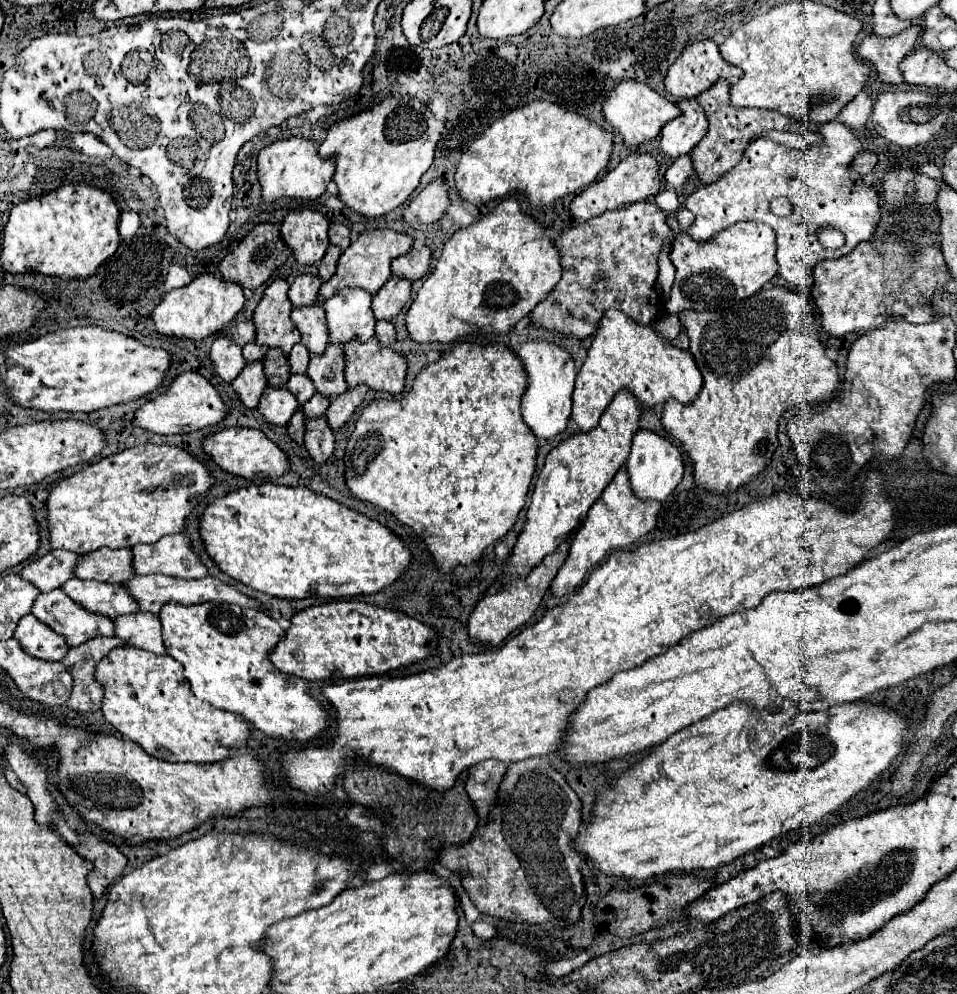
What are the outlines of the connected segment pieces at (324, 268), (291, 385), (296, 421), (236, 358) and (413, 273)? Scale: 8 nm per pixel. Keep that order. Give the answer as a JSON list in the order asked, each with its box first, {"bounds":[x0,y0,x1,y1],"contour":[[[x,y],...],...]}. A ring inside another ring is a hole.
[{"bounds":[318,245,342,281],"contour":[[[336,245],[328,247],[326,257],[322,257],[322,261],[318,263],[318,275],[322,277],[322,281],[328,281],[336,273],[336,263],[338,263],[340,253],[342,253],[340,247],[336,247]]]},{"bounds":[286,373,316,403],"contour":[[[302,373],[302,375],[292,375],[290,379],[288,379],[288,383],[286,383],[286,389],[288,391],[292,391],[296,397],[298,397],[298,403],[306,403],[314,393],[316,393],[316,387],[312,385],[312,379],[308,379],[306,377],[306,373]]]},{"bounds":[288,407,304,441],"contour":[[[298,407],[298,411],[292,415],[292,419],[290,419],[290,423],[288,423],[288,435],[294,439],[294,441],[302,441],[302,437],[304,437],[304,413],[302,413],[302,409]]]},{"bounds":[210,335,246,381],"contour":[[[220,335],[214,341],[214,345],[210,349],[210,359],[216,367],[216,373],[224,381],[232,381],[246,365],[246,361],[242,357],[242,347],[236,345],[230,335]]]},{"bounds":[392,245,432,279],"contour":[[[426,245],[412,247],[408,253],[402,257],[396,257],[392,261],[392,273],[398,277],[408,277],[408,279],[420,279],[426,275],[432,259],[432,249]]]}]

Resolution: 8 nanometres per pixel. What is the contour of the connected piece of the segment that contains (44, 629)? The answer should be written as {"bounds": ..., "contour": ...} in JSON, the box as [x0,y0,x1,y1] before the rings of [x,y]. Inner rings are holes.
{"bounds":[16,615,70,661],"contour":[[[24,615],[18,621],[16,639],[26,653],[46,661],[62,661],[70,649],[60,633],[52,633],[48,625],[40,625],[40,621],[36,621],[32,615]]]}

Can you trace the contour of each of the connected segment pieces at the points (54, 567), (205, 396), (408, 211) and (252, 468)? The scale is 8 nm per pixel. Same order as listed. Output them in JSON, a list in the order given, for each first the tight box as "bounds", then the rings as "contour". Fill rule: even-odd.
[{"bounds":[20,549,80,593],"contour":[[[54,549],[26,565],[20,575],[32,581],[42,593],[48,593],[74,577],[76,561],[80,561],[80,555],[68,553],[66,549]]]},{"bounds":[134,373,228,435],"contour":[[[180,373],[172,381],[172,385],[166,393],[148,401],[146,405],[142,405],[136,411],[134,423],[152,433],[170,435],[170,433],[192,433],[192,431],[198,431],[204,427],[212,427],[212,425],[220,423],[226,415],[228,415],[226,403],[222,401],[220,393],[206,377],[202,377],[200,373]]]},{"bounds":[404,179,450,225],"contour":[[[434,179],[404,209],[404,219],[412,225],[438,221],[450,205],[450,189],[442,179]]]},{"bounds":[204,427,290,481],"contour":[[[238,427],[238,429],[224,429],[220,433],[210,435],[204,441],[206,453],[228,473],[246,477],[250,481],[270,481],[278,479],[284,473],[290,471],[290,459],[288,455],[266,437],[260,429],[248,429],[248,427]]]}]

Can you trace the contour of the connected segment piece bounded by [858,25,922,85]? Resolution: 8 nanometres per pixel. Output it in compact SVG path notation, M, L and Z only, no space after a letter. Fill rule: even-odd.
M912 25L900 35L894 37L876 37L874 33L868 35L858 45L858 55L874 65L878 71L878 77L886 83L900 85L904 81L900 73L900 61L916 47L916 41L920 37L920 25Z

